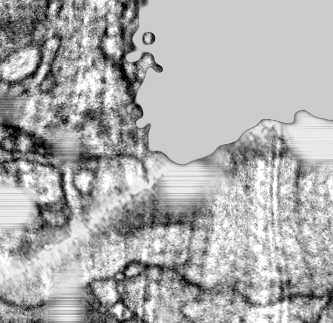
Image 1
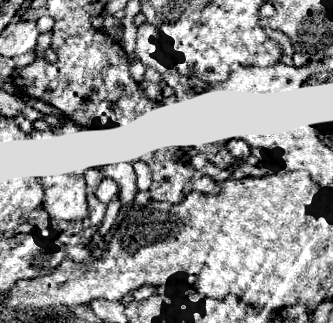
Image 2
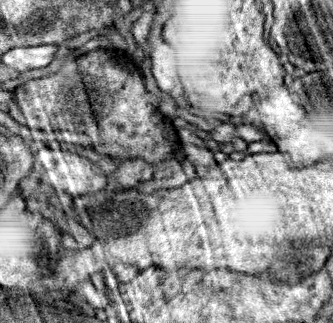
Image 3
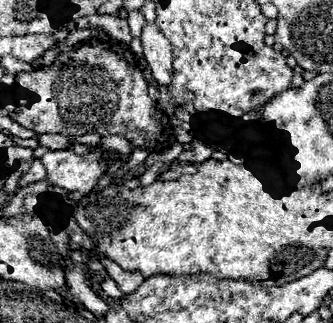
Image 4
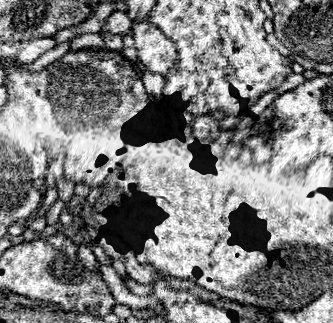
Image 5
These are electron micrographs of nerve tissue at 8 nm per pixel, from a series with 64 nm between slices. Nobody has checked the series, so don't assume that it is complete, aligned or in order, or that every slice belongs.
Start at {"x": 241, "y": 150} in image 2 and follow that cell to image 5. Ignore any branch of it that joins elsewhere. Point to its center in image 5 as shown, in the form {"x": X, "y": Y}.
{"x": 203, "y": 128}

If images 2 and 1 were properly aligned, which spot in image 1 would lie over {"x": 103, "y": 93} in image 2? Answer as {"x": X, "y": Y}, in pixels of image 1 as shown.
{"x": 99, "y": 117}

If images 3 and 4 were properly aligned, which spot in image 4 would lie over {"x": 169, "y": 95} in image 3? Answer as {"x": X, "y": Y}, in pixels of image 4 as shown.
{"x": 166, "y": 90}

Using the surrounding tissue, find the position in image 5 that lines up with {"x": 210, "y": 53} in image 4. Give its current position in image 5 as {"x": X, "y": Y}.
{"x": 216, "y": 42}

